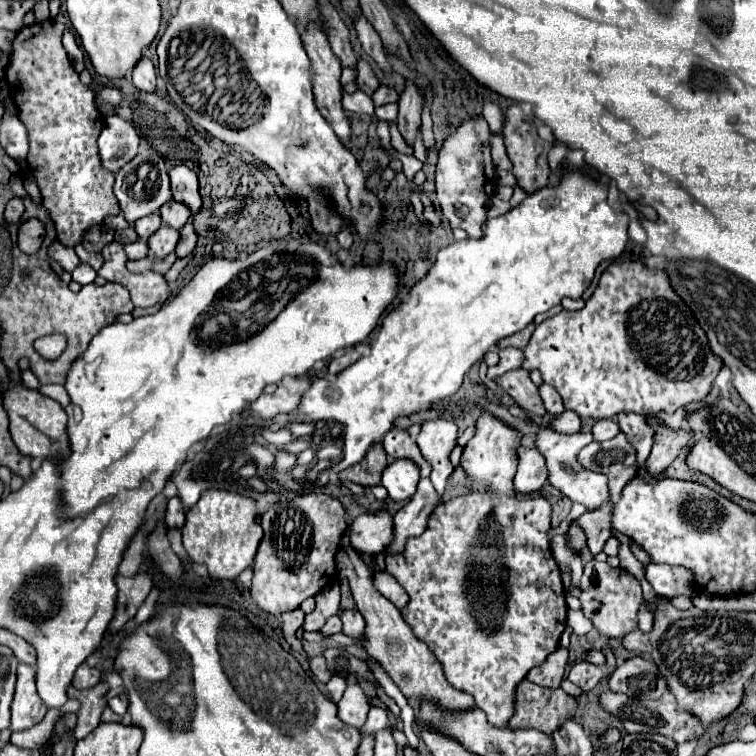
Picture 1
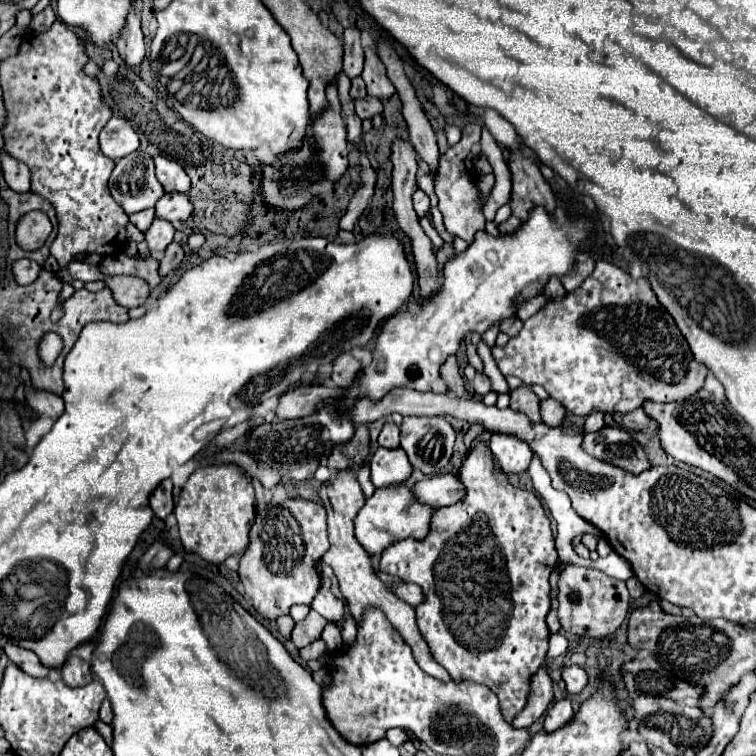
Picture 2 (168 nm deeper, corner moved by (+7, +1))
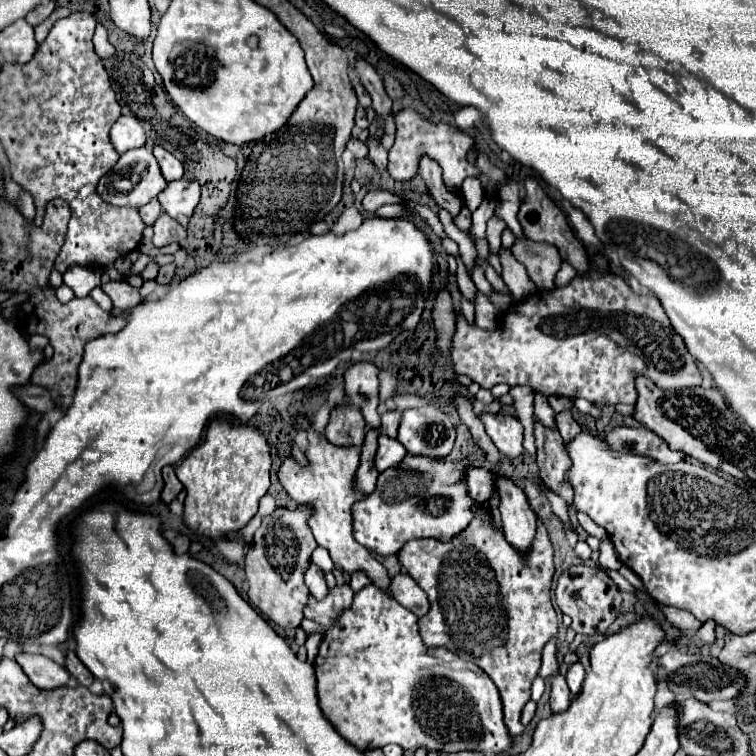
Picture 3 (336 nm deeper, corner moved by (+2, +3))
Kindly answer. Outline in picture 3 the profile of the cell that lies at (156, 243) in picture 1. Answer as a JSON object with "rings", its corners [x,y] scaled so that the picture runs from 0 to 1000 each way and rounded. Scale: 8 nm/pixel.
{"rings":[[[221,282],[210,284],[202,303],[205,303],[205,311],[202,311],[202,324],[205,327],[224,324],[226,319],[242,319],[245,311],[247,311],[245,303],[231,290],[226,290]]]}

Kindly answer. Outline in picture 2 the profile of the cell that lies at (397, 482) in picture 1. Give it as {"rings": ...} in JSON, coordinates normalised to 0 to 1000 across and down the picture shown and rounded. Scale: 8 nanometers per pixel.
{"rings":[[[500,591],[489,604],[492,618],[492,639],[495,644],[511,644],[519,639],[532,639],[542,631],[545,618],[537,599],[526,594]]]}

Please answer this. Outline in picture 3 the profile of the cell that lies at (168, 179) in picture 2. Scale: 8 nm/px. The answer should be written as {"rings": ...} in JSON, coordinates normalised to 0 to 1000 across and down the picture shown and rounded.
{"rings":[[[205,194],[205,197],[202,197],[202,205],[205,205],[208,213],[210,213],[210,221],[213,221],[213,229],[216,229],[218,239],[234,239],[234,237],[239,237],[239,234],[245,231],[242,216],[239,216],[231,205],[226,205],[221,197]]]}

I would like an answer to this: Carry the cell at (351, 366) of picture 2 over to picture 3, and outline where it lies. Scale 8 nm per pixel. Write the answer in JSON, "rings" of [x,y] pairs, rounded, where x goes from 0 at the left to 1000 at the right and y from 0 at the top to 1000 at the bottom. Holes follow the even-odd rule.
{"rings":[[[485,478],[470,480],[456,491],[454,501],[456,501],[456,520],[462,522],[464,533],[478,541],[485,562],[499,567],[504,560],[499,546],[499,536],[501,536],[499,485]],[[480,522],[485,522],[485,528],[478,528]]]}

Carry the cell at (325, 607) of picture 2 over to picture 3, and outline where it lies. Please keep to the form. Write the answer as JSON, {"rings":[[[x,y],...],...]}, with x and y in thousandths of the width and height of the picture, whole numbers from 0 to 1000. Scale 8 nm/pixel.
{"rings":[[[411,747],[406,753],[403,771],[406,771],[406,776],[409,776],[409,782],[411,782],[411,787],[417,792],[427,792],[427,787],[433,787],[433,782],[435,782],[435,776],[433,776],[433,771],[427,766],[427,755],[419,747]]]}

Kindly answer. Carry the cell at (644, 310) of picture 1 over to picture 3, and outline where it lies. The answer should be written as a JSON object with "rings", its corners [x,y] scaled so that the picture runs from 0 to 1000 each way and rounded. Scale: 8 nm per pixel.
{"rings":[[[779,356],[776,364],[761,366],[753,377],[731,385],[710,385],[700,396],[681,401],[665,419],[657,438],[639,438],[623,433],[612,419],[604,419],[604,440],[597,456],[599,491],[604,496],[620,496],[639,515],[649,515],[657,507],[700,509],[721,522],[747,522],[753,528],[776,528],[779,533],[798,536],[837,536],[843,528],[840,496],[853,496],[872,515],[914,515],[927,509],[927,493],[919,475],[911,470],[903,446],[888,433],[872,396],[864,390],[840,388],[824,366],[813,361],[795,361]]]}

